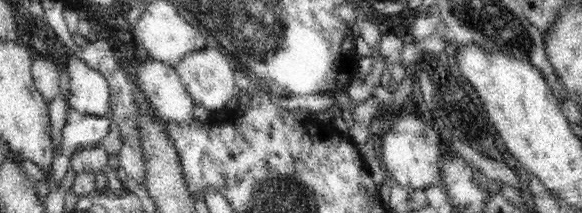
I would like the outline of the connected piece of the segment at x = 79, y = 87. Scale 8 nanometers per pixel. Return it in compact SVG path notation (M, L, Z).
M71 54L68 61L70 90L68 100L70 108L80 114L96 118L110 118L113 114L110 84L81 57Z

